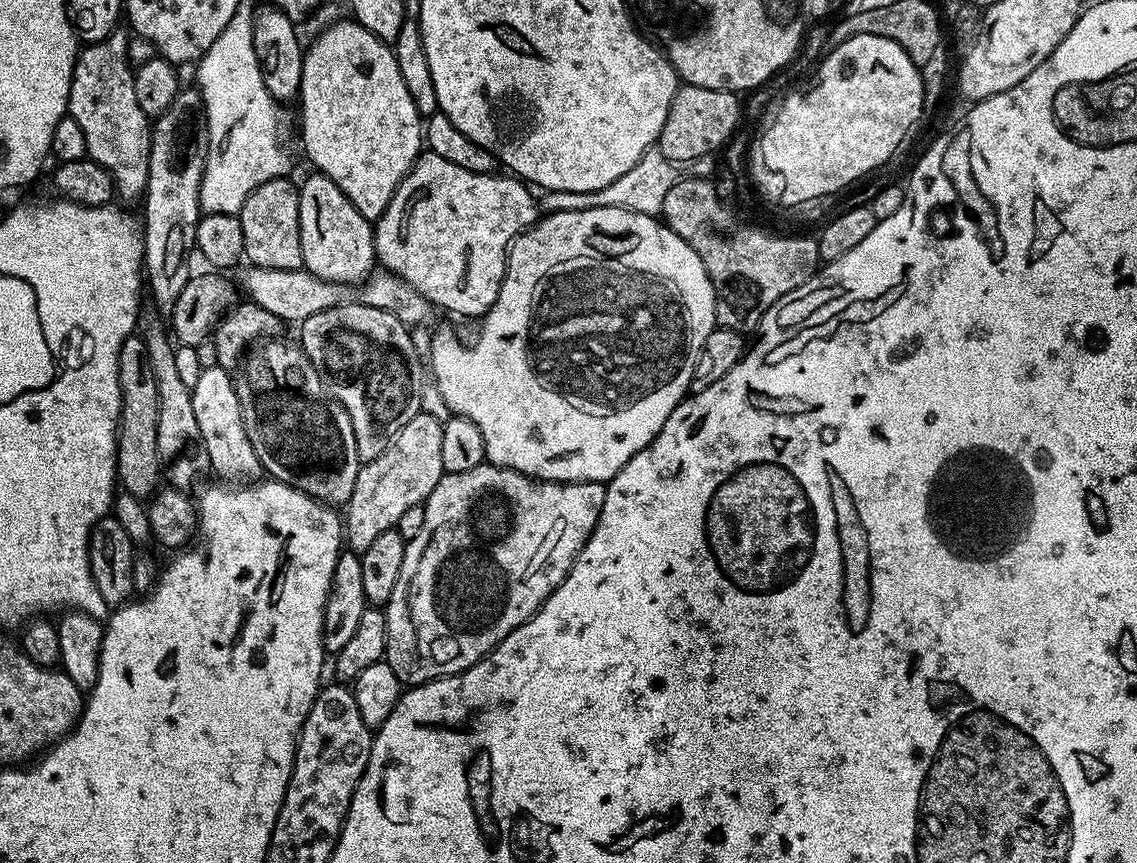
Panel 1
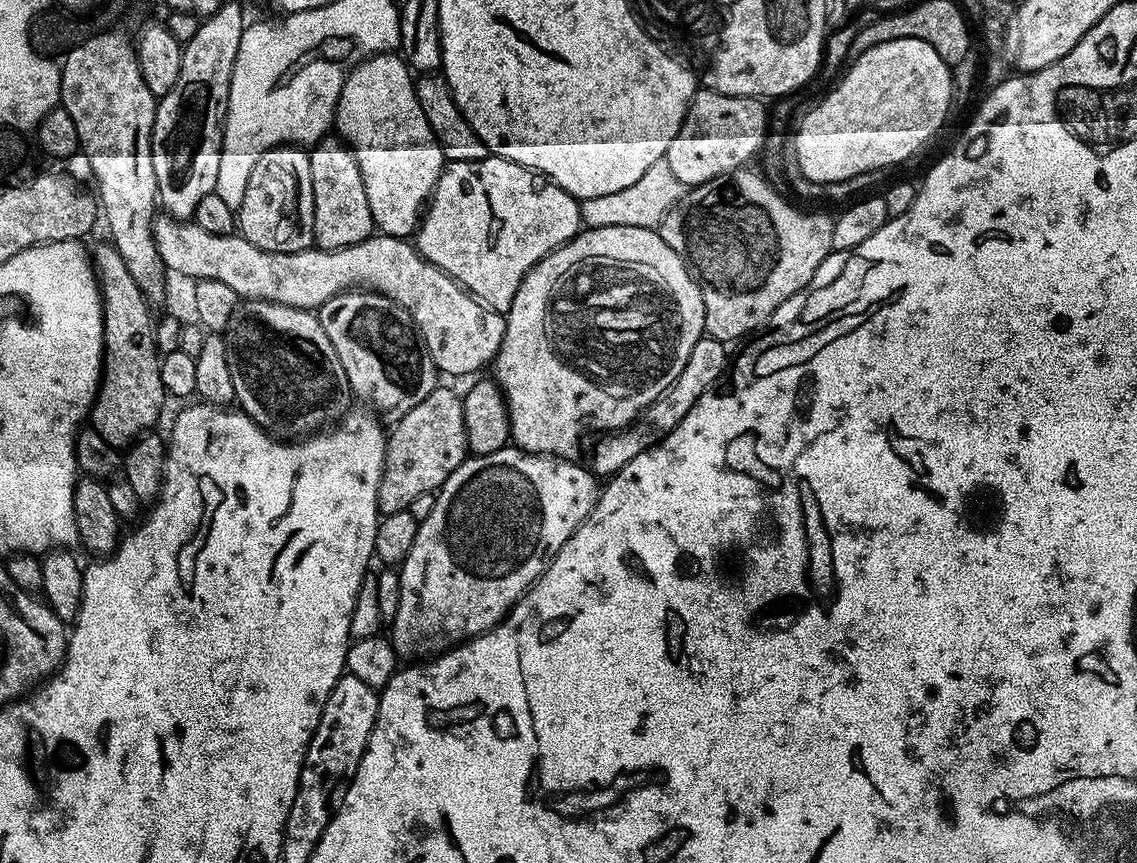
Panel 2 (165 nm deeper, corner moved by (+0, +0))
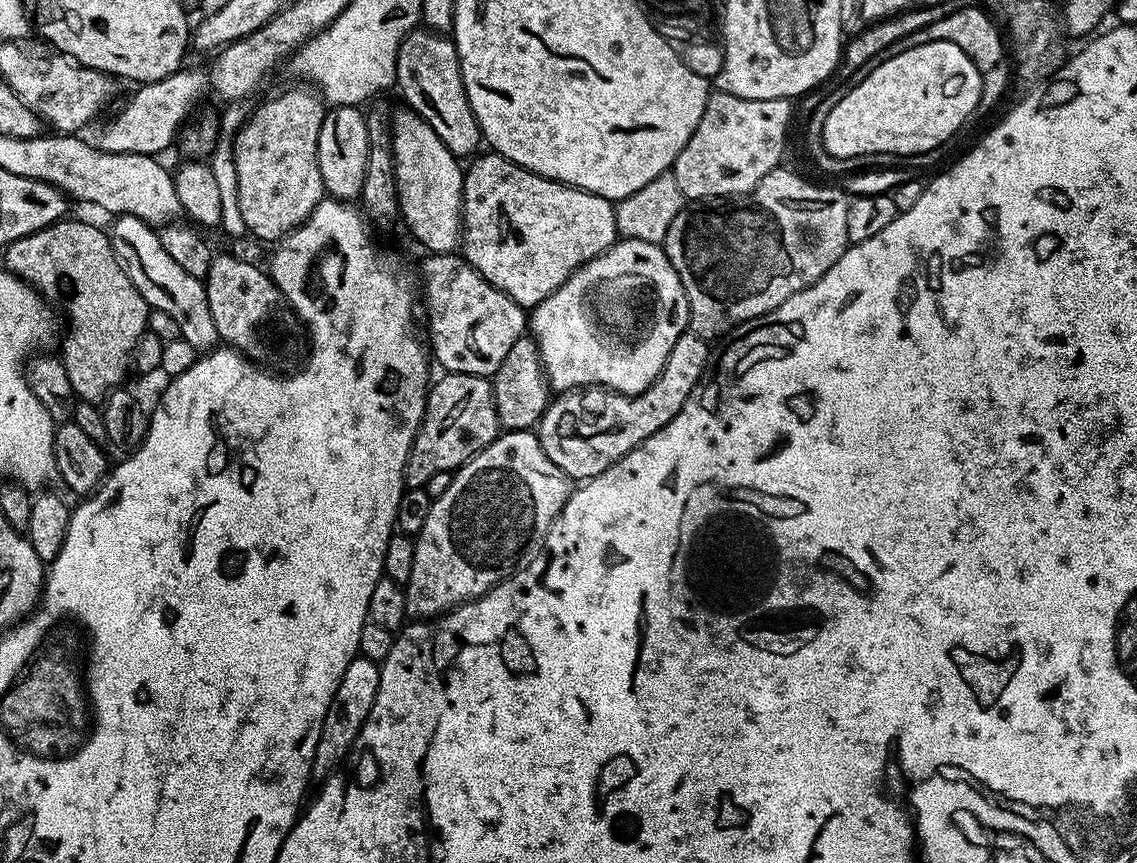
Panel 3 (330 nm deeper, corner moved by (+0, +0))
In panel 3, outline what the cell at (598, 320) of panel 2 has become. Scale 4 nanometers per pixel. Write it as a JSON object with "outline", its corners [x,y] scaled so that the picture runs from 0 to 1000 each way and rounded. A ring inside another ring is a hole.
{"outline":[[[545,276],[529,297],[524,297],[522,301],[511,306],[499,327],[491,331],[491,336],[487,336],[487,341],[484,341],[478,350],[467,358],[466,385],[471,395],[471,404],[475,408],[475,421],[486,455],[492,457],[504,452],[513,452],[518,447],[527,447],[540,454],[546,454],[548,459],[560,459],[561,455],[568,453],[579,438],[580,430],[583,429],[593,396],[596,396],[596,392],[606,379],[605,363],[605,346],[602,340],[602,333],[593,313],[593,308],[588,301],[587,294],[584,293],[583,286],[580,283],[565,280],[564,278]]]}

